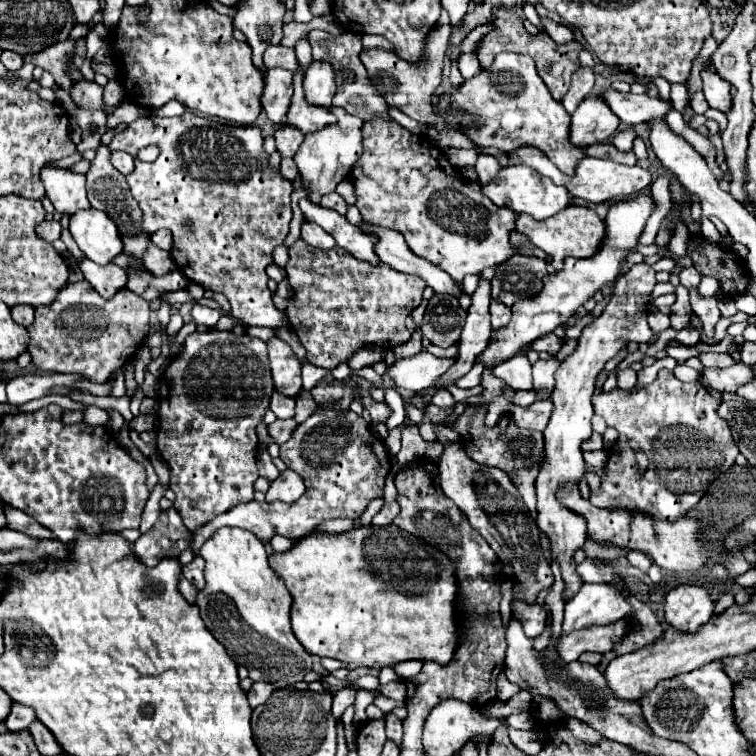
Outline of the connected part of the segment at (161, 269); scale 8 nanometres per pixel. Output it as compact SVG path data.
M149 244L149 250L145 252L145 266L153 276L163 276L163 274L169 274L177 268L171 254L157 248L155 244Z

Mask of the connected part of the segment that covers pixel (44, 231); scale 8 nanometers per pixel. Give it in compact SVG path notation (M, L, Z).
M51 220L51 222L41 222L37 226L37 234L47 240L47 242L55 242L59 236L61 236L61 224L57 220Z

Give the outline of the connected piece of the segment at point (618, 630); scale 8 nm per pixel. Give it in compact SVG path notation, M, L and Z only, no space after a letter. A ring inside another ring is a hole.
M627 620L609 624L609 626L597 626L593 630L577 630L557 640L555 652L557 652L557 658L567 664L577 660L583 652L605 654L613 648L613 642L621 638L625 632L627 632Z

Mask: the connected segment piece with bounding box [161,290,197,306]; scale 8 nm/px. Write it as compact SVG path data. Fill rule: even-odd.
M187 290L169 292L169 294L161 296L161 298L163 298L163 300L167 300L167 302L171 302L173 306L181 306L181 304L185 304L185 302L193 302L193 304L197 304L197 300L193 300L193 298L191 298L191 294L189 294Z

